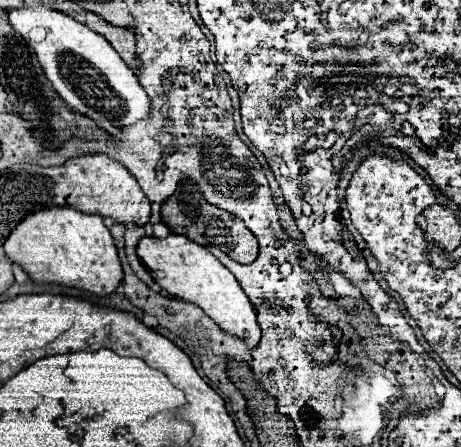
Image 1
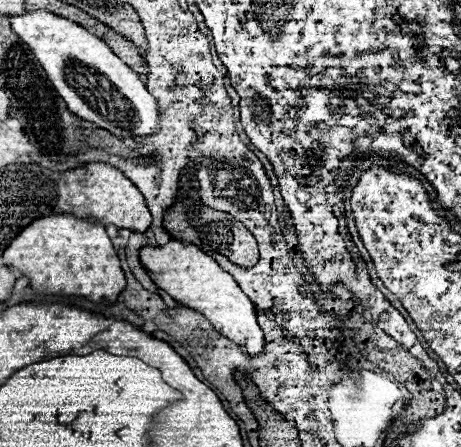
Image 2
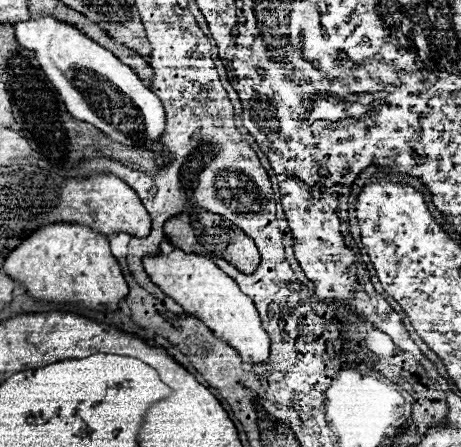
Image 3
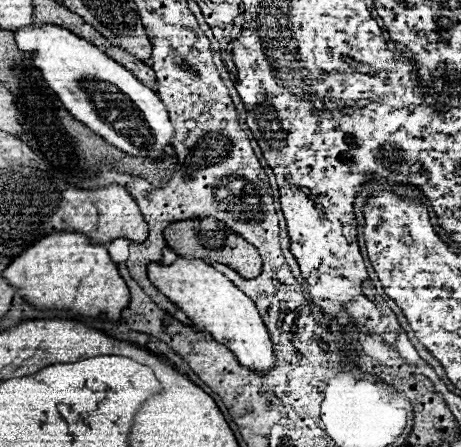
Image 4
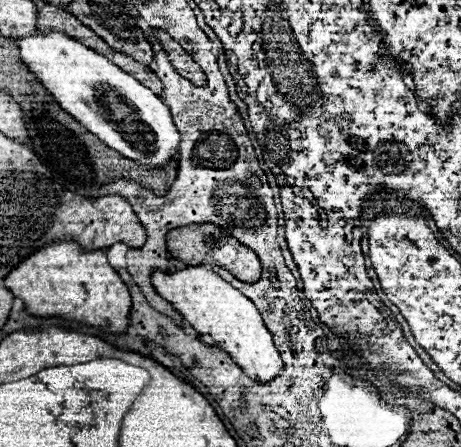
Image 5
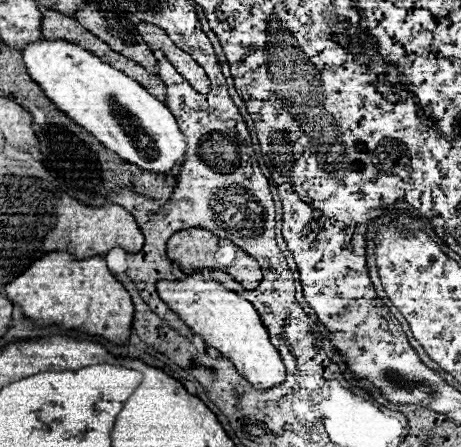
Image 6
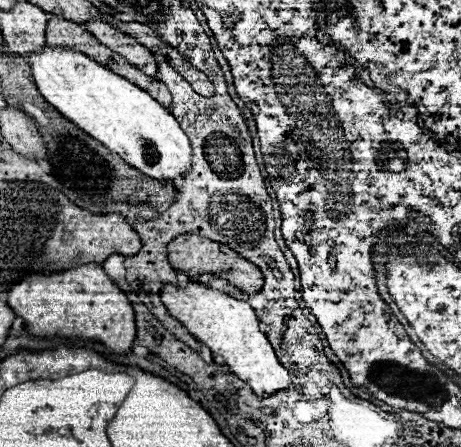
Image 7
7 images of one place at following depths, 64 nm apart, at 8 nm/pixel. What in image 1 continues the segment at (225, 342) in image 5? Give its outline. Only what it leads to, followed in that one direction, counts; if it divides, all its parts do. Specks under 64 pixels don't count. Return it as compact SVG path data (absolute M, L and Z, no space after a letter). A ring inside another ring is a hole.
M168 234L166 238L142 236L136 246L136 252L156 280L156 284L164 288L170 296L198 304L224 332L246 340L250 348L258 346L260 326L256 322L254 306L236 282L234 274L226 266L222 266L220 260L208 252L208 248L196 244L194 240L188 240L186 236Z

